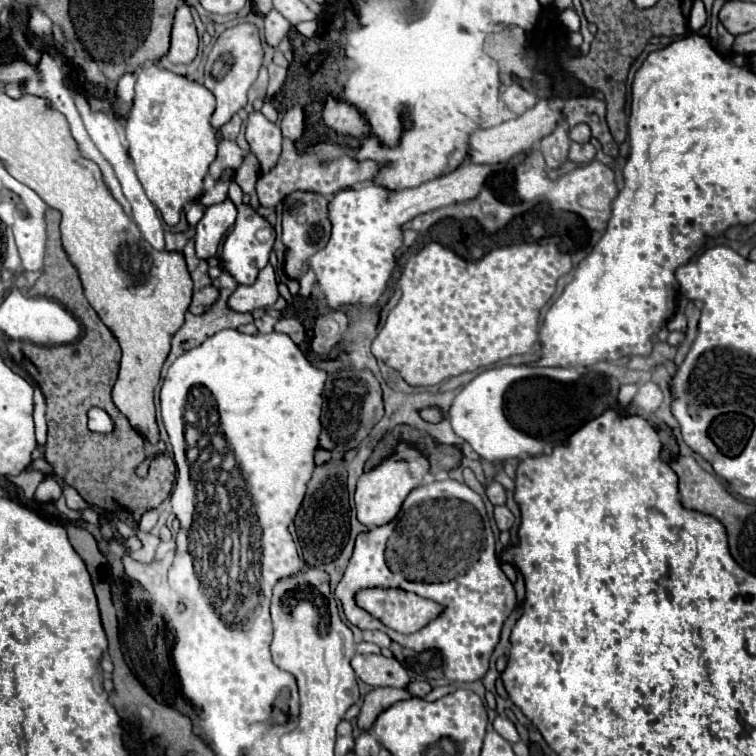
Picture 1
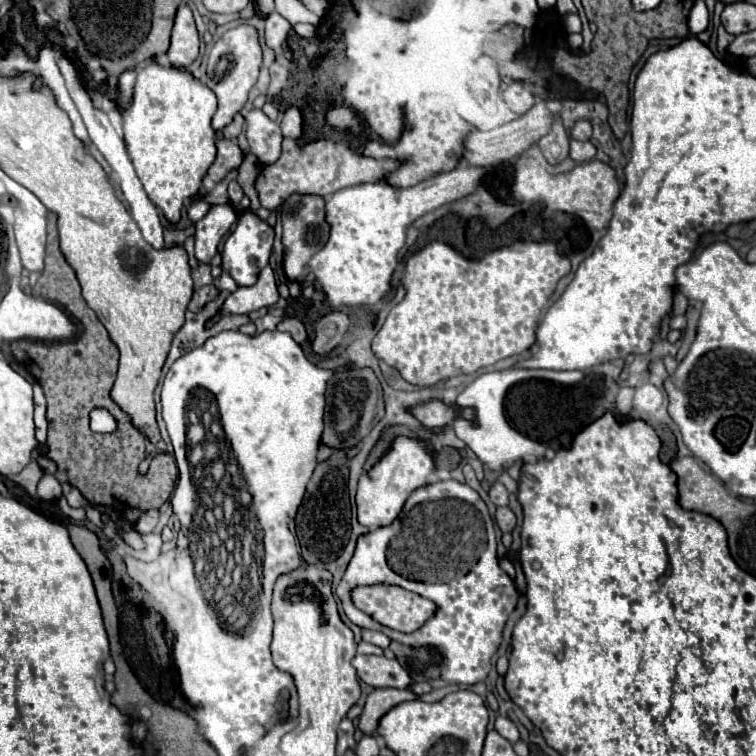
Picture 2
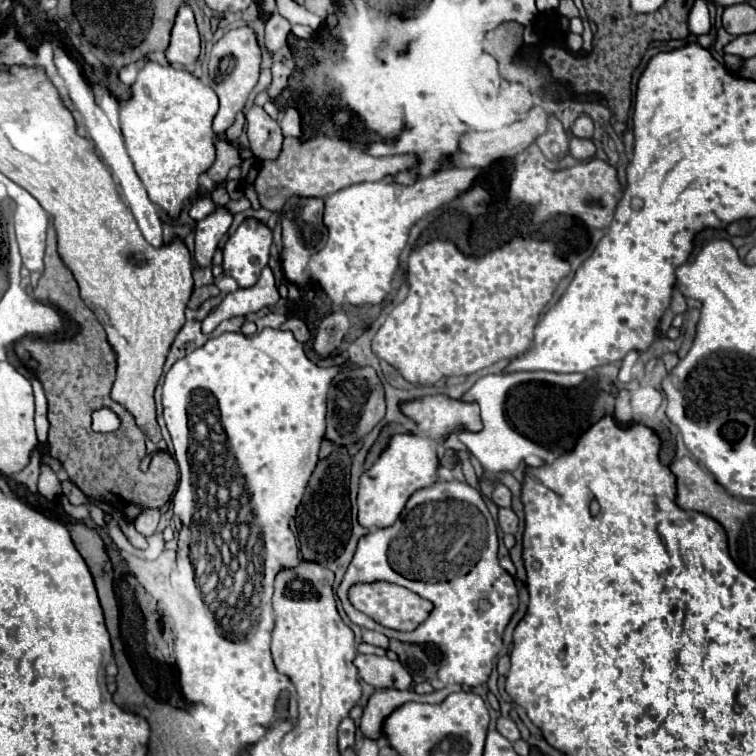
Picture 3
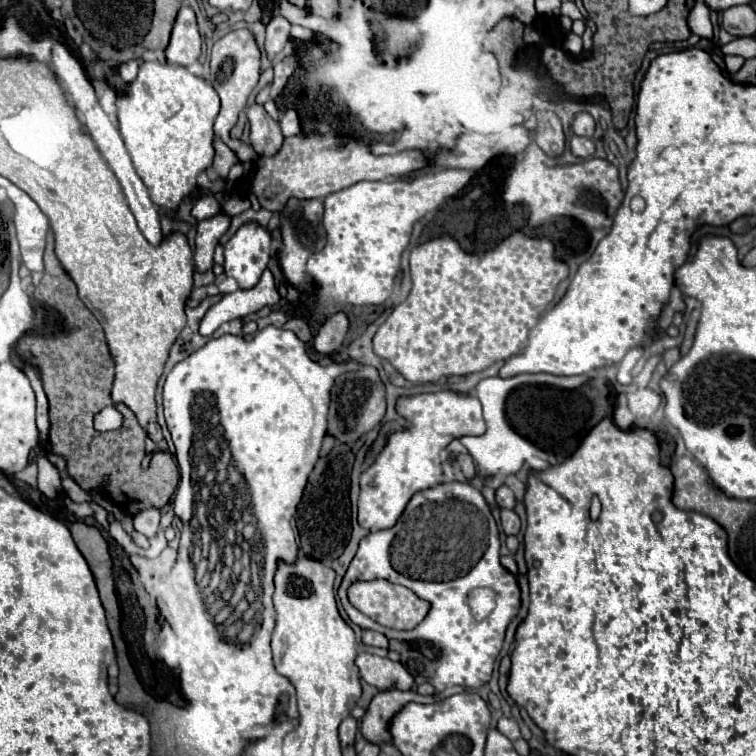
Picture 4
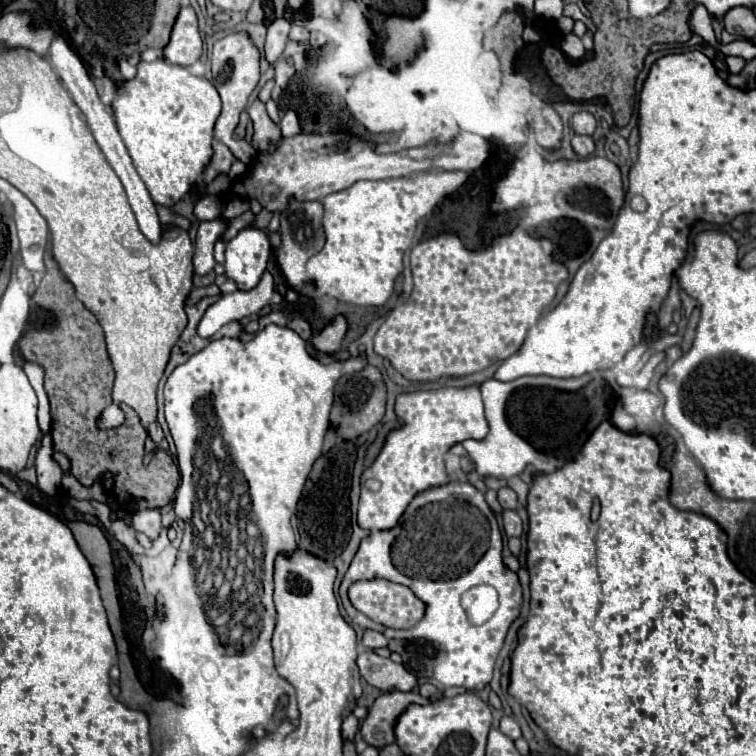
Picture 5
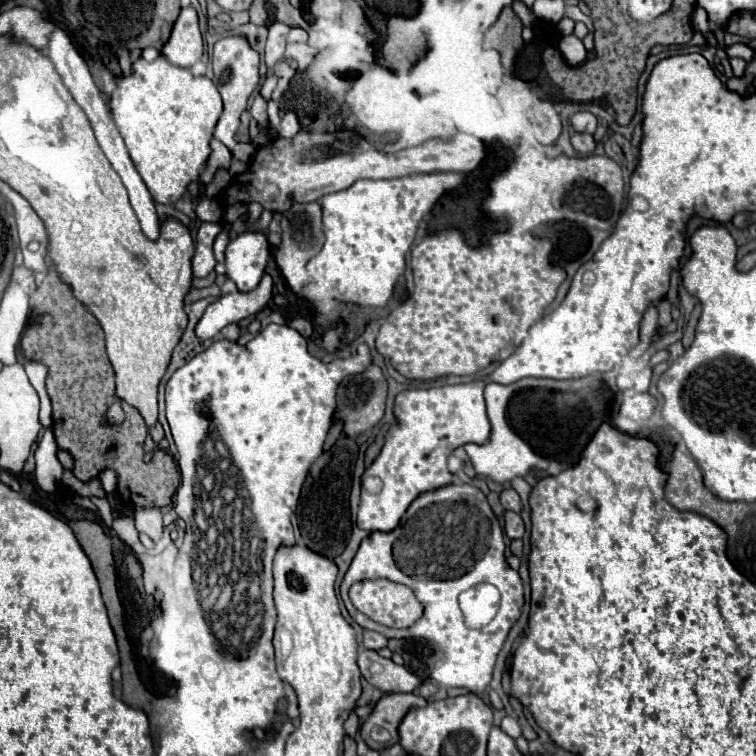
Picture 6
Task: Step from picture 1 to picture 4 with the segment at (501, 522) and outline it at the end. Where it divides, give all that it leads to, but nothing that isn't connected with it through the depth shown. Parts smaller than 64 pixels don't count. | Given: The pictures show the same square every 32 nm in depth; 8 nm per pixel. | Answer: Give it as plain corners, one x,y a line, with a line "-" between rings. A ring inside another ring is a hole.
500,510
500,520
502,520
502,528
506,534
518,534
520,532
520,518
514,510

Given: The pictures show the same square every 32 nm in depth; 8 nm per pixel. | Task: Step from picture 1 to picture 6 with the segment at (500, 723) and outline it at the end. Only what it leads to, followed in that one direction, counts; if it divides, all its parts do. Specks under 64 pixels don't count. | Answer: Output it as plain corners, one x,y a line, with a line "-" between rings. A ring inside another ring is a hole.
506,716
504,720
502,720
502,724
500,724
500,728
508,734
508,736
512,736
512,738
518,738
520,734
522,734
522,730
520,730
520,724
512,718
512,716

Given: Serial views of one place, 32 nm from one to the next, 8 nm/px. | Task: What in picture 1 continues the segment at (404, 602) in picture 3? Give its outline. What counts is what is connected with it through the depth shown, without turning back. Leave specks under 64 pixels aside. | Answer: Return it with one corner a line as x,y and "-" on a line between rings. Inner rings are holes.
364,588
356,592
356,604
384,626
412,634
434,620
442,606
402,588

